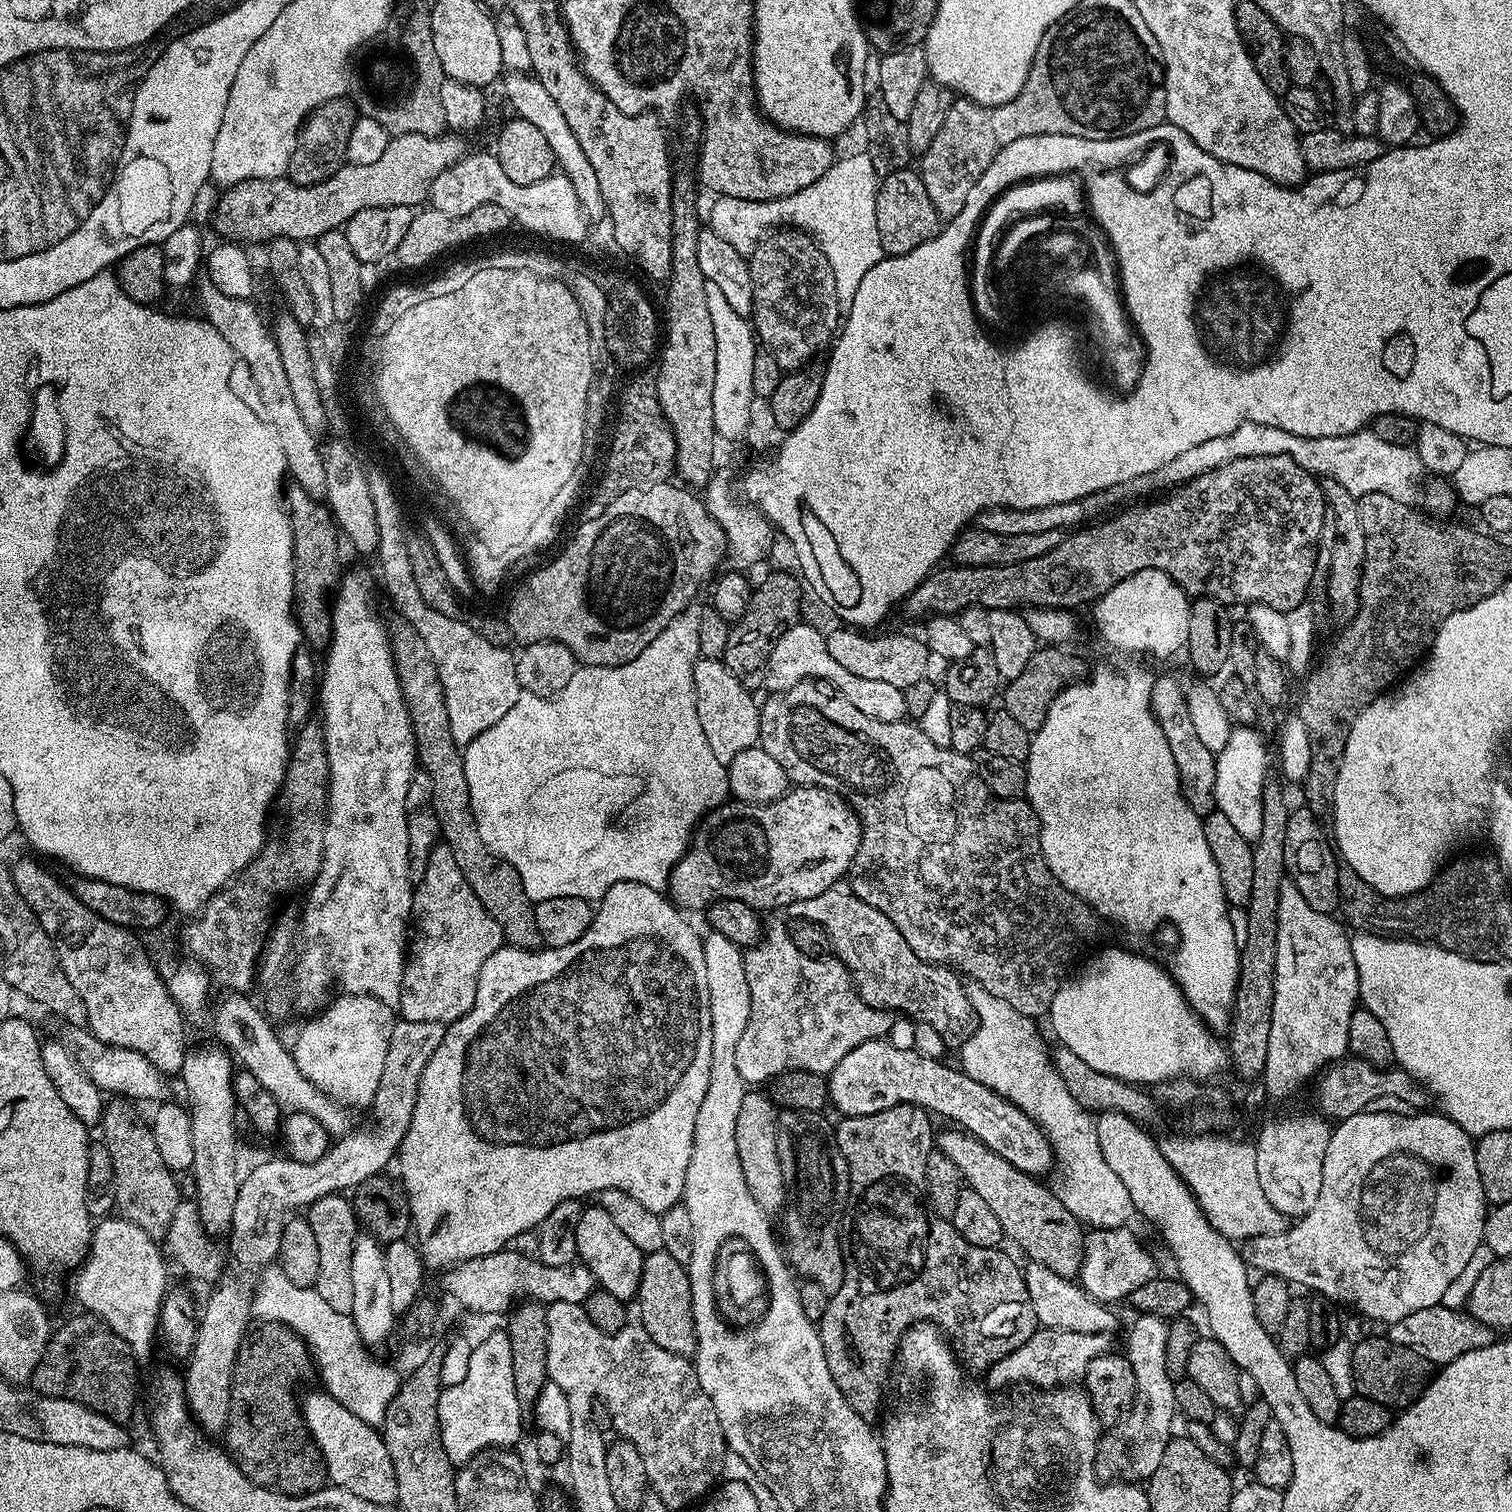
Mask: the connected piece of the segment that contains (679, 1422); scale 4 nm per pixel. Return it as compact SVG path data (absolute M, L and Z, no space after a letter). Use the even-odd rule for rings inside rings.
M554 1302L547 1305L546 1308L546 1366L548 1367L549 1381L556 1383L559 1389L562 1390L572 1409L580 1409L582 1398L586 1392L593 1392L597 1401L601 1405L605 1404L608 1407L608 1412L612 1415L613 1426L621 1432L619 1435L625 1441L632 1443L637 1448L638 1454L641 1455L651 1491L671 1510L684 1508L687 1504L694 1503L693 1505L695 1505L721 1479L724 1471L724 1454L726 1451L722 1426L718 1422L718 1414L714 1414L714 1406L710 1402L710 1398L706 1398L706 1394L698 1382L696 1365L689 1357L675 1356L674 1354L670 1354L670 1350L662 1350L662 1346L658 1346L658 1342L654 1342L654 1338L650 1338L650 1334L646 1334L646 1330L642 1327L626 1326L611 1336L592 1325L590 1318L584 1313L581 1305L571 1304L570 1302Z

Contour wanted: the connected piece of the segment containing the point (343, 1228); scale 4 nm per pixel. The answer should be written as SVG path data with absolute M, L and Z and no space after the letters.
M344 1194L323 1196L306 1209L306 1219L318 1246L318 1278L315 1290L333 1310L351 1313L354 1306L354 1285L350 1283L350 1258L358 1235L356 1212L351 1199Z

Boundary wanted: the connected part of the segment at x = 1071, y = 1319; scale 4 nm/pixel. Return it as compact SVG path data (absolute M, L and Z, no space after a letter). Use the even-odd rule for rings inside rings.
M1029 1263L1023 1269L1024 1281L1034 1306L1037 1325L1041 1328L1061 1328L1074 1330L1078 1334L1115 1333L1116 1316L1107 1303L1089 1296L1075 1279L1059 1276L1046 1266ZM1028 1267L1028 1268L1027 1268Z

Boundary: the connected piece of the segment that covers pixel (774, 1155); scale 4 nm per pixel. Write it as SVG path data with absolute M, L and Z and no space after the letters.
M764 1090L745 1091L742 1106L738 1110L738 1126L734 1130L734 1142L738 1142L738 1158L742 1162L742 1178L758 1202L760 1209L769 1214L779 1213L786 1199L784 1175L778 1162L778 1138L776 1137L776 1117L778 1105Z

